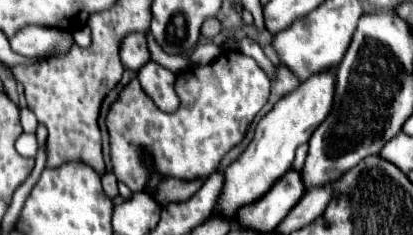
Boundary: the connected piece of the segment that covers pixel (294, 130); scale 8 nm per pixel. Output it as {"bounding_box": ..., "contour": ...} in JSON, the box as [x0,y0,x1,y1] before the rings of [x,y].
{"bounding_box":[215,69,335,219],"contour":[[[335,69],[315,73],[303,81],[295,91],[281,97],[275,107],[257,123],[255,137],[249,147],[225,169],[223,195],[217,201],[215,211],[233,219],[237,209],[249,201],[257,201],[283,173],[287,173],[295,159],[295,149],[309,141],[311,133],[325,121],[333,107],[335,97]]]}

